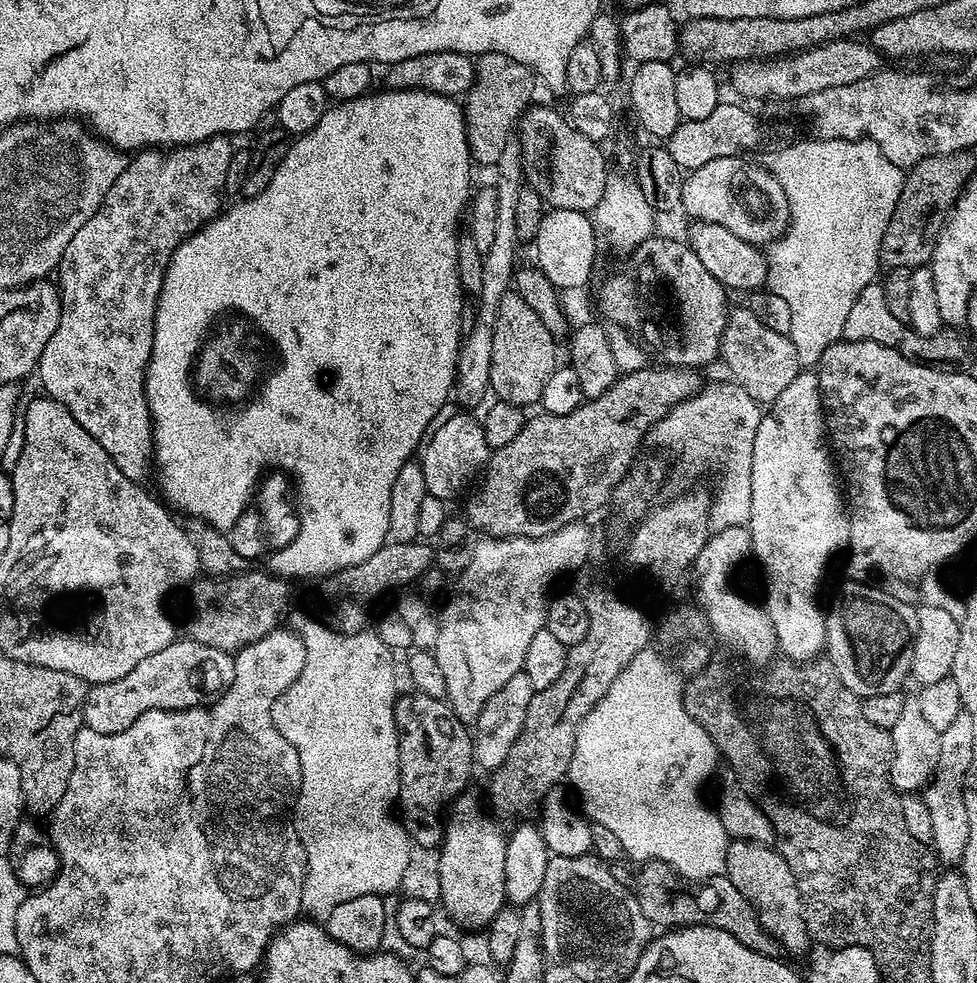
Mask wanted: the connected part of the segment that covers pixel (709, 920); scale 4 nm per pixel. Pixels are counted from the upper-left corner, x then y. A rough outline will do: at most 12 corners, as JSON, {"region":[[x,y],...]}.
{"region":[[660,860],[639,865],[642,914],[664,930],[709,924],[758,954],[780,944],[725,875],[704,892]]}

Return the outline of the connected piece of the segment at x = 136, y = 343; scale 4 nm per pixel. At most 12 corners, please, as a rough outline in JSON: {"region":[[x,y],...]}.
{"region":[[228,136],[137,151],[59,263],[43,391],[126,478],[173,250]]}

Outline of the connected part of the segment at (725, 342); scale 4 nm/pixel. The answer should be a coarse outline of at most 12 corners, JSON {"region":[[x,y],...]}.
{"region":[[729,311],[720,358],[762,406],[802,370],[791,336]]}

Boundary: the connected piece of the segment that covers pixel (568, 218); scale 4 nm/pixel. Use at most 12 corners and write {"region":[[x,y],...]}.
{"region":[[545,211],[536,266],[558,290],[586,282],[596,262],[587,213]]}

